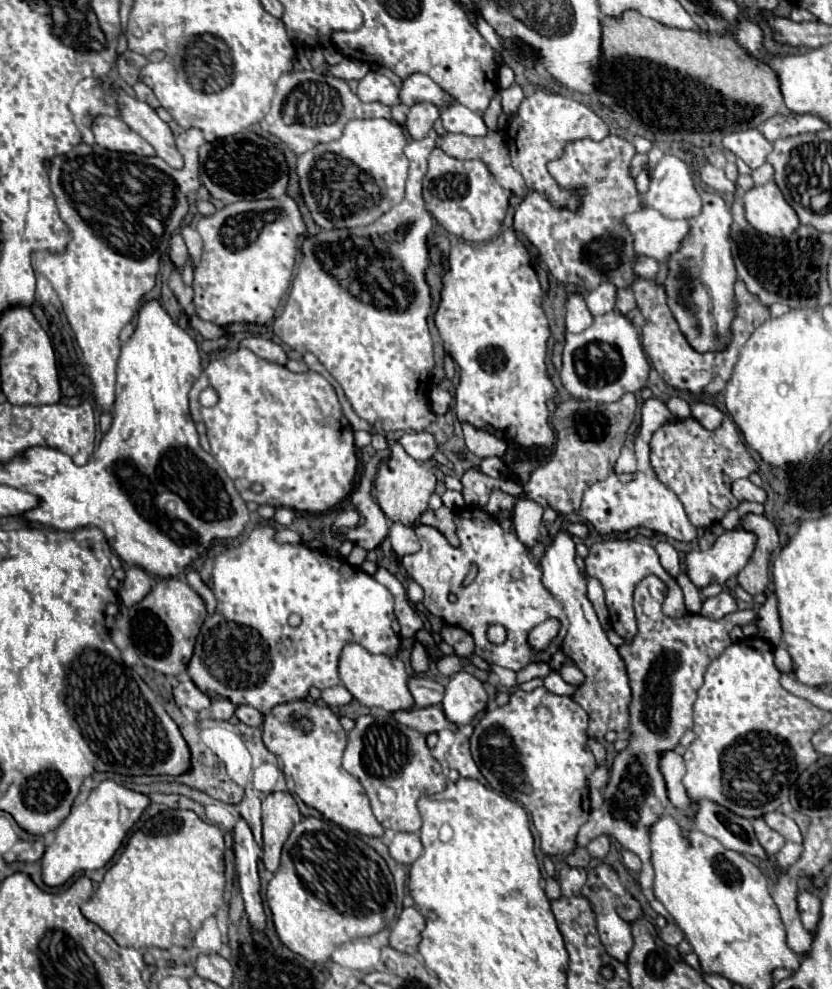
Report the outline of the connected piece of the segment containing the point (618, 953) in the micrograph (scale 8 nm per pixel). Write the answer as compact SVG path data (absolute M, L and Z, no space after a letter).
M603 905L597 913L597 929L601 943L605 945L607 953L619 961L625 963L627 953L633 947L633 937L631 937L631 925L623 921L615 909L609 905Z

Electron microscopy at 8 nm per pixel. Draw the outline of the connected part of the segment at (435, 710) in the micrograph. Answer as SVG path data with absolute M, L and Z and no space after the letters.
M441 705L413 707L409 711L395 711L393 717L399 723L403 723L403 725L407 725L407 727L423 733L423 735L429 735L433 731L441 731L441 729L455 729L455 725L445 719Z

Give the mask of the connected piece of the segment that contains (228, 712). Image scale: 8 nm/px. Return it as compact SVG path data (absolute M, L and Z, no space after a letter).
M215 699L209 707L209 713L217 721L229 721L235 713L235 705L229 699Z

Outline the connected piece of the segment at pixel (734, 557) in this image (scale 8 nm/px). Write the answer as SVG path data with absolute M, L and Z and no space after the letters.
M737 527L725 531L709 551L691 551L685 559L689 579L703 589L709 583L725 583L735 577L755 551L755 533Z

